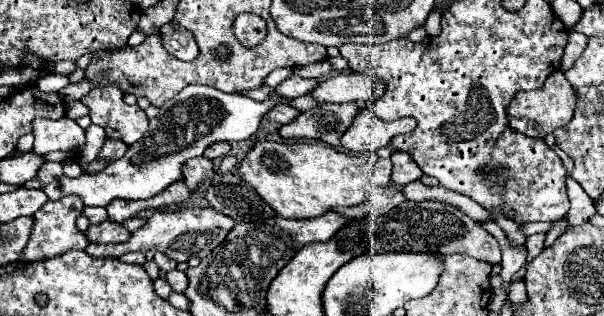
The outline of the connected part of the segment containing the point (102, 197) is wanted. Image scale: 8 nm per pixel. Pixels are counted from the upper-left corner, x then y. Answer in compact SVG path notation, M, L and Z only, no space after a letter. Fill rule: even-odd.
M186 86L178 96L170 98L156 118L150 120L150 128L142 140L128 146L122 160L114 160L102 172L78 178L62 176L50 182L44 192L50 200L58 200L68 194L78 194L86 206L108 206L114 198L124 200L148 200L182 180L182 164L190 158L198 158L210 144L246 140L254 134L262 118L280 102L255 101L239 93L228 94L210 86Z

